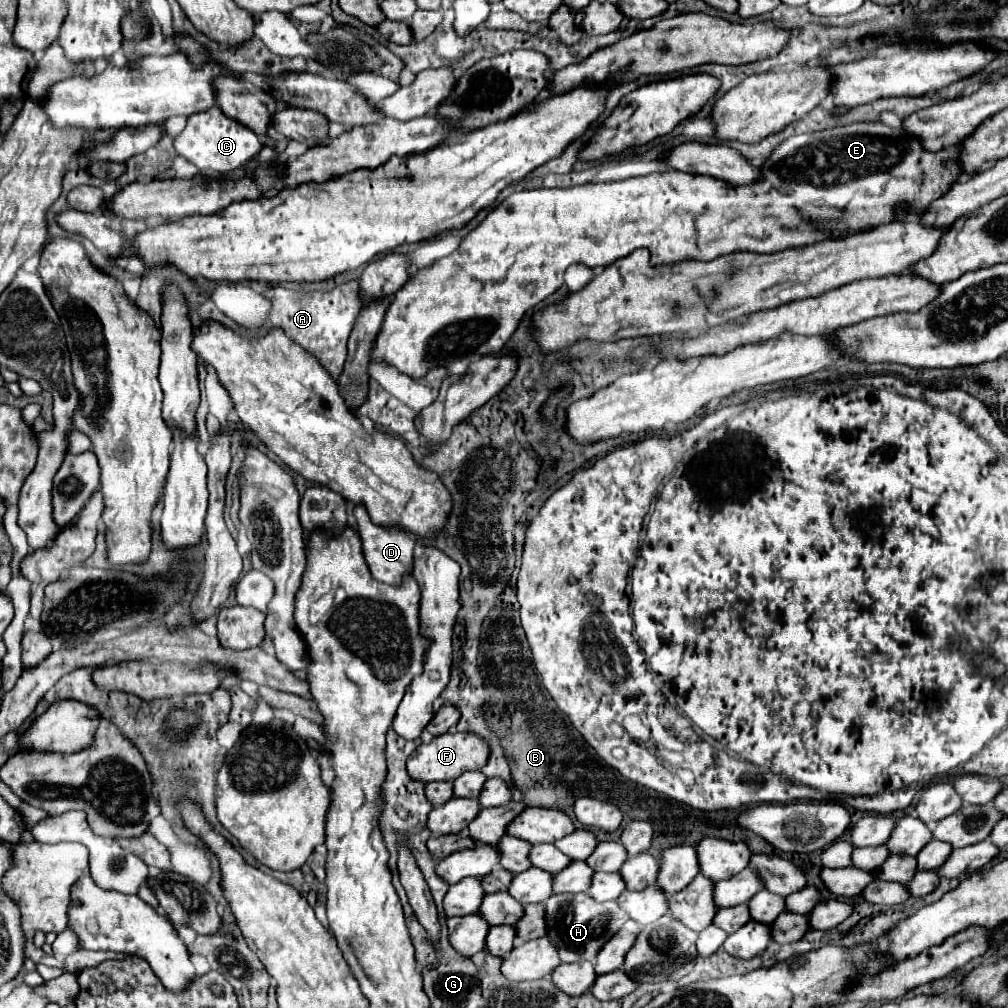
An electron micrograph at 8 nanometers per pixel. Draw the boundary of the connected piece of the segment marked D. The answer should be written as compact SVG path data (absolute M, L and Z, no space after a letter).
M355 506L353 514L355 514L357 524L359 524L359 536L361 536L361 542L363 542L363 554L365 554L365 560L367 560L369 568L371 568L373 578L379 580L379 582L391 584L391 586L401 586L403 578L411 574L411 566L415 562L415 556L413 556L415 542L413 542L413 538L409 534L401 532L401 530L387 530L387 528L375 526L363 506Z

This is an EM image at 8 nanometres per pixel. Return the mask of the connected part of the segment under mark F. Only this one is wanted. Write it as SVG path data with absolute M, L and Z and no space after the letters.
M455 732L455 734L441 734L435 736L431 742L421 744L411 758L407 760L407 772L411 778L421 782L433 782L433 780L449 780L453 782L467 770L481 770L489 760L489 744L485 738L473 734L473 732Z

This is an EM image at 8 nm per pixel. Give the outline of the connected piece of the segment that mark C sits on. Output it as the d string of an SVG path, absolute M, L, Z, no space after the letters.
M213 106L207 112L199 112L189 116L185 130L175 138L175 150L179 156L193 162L201 174L213 176L213 174L229 174L235 170L241 170L255 154L259 154L263 148L261 140L255 132L247 130L247 126L241 126L233 118L227 118L219 106Z

